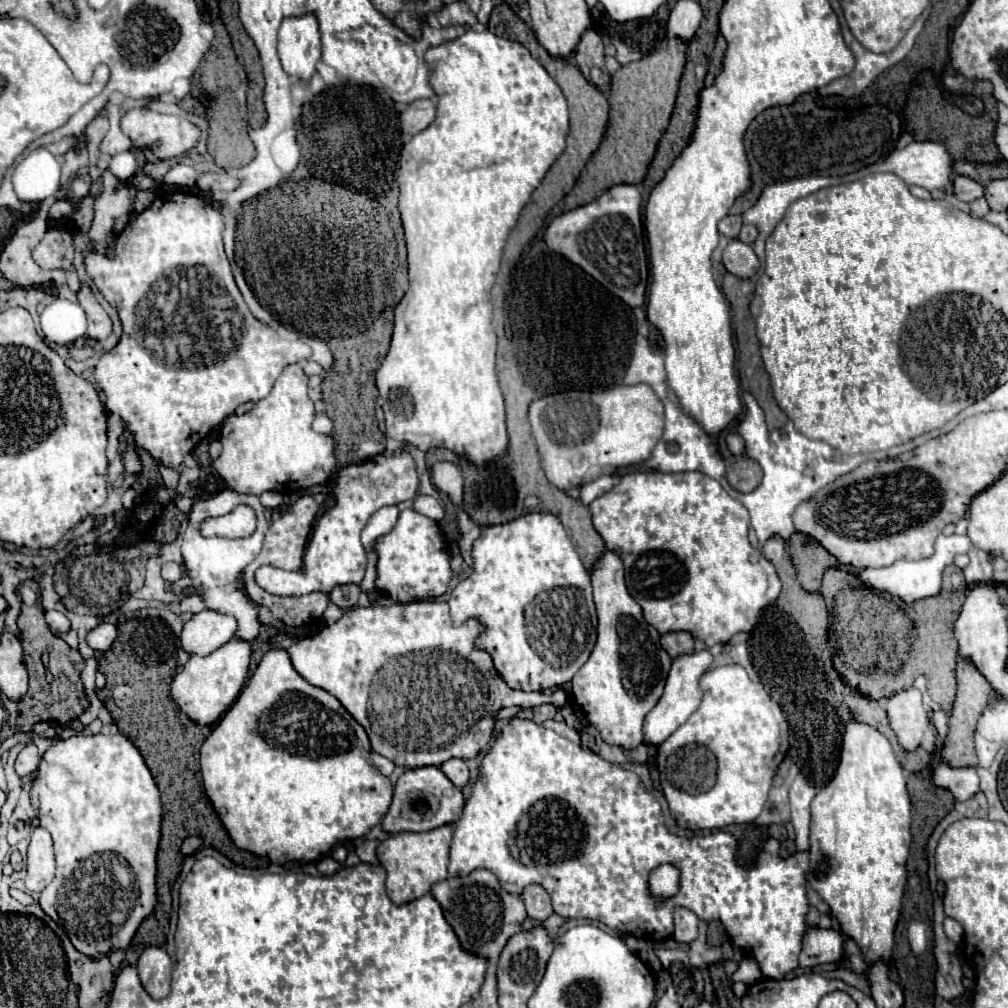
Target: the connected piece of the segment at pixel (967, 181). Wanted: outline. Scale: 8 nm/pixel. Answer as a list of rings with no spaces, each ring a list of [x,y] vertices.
[[[956,176],[954,178],[954,194],[956,194],[958,200],[972,202],[972,200],[976,200],[976,198],[980,198],[984,194],[984,188],[976,180],[972,180],[968,176]]]

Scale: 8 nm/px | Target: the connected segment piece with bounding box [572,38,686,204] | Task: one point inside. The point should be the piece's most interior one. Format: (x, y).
(642, 95)

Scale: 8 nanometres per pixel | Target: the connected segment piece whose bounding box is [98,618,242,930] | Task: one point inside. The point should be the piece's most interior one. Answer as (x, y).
(169, 741)

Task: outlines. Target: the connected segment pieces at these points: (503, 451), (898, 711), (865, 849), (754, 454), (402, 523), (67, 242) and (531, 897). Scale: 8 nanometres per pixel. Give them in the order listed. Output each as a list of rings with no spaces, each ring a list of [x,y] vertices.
[[[468,30],[454,42],[430,48],[426,52],[426,62],[430,66],[436,66],[430,84],[438,94],[438,114],[432,126],[416,134],[404,148],[400,156],[400,170],[398,170],[398,186],[400,186],[400,214],[402,214],[402,226],[406,246],[408,246],[408,278],[410,288],[406,290],[404,298],[396,306],[396,322],[394,322],[394,334],[392,334],[392,346],[382,362],[382,366],[376,372],[376,386],[382,396],[382,410],[386,416],[386,436],[414,442],[420,450],[430,448],[448,448],[454,454],[464,454],[474,462],[476,466],[482,466],[486,462],[494,462],[494,458],[504,458],[508,454],[508,430],[506,430],[506,416],[504,416],[504,398],[496,380],[496,332],[492,328],[492,300],[490,290],[494,286],[502,250],[508,238],[508,232],[516,224],[520,210],[530,200],[534,188],[540,184],[548,168],[554,164],[554,160],[562,154],[566,146],[566,134],[568,134],[568,110],[566,110],[566,98],[560,90],[560,86],[550,78],[550,74],[542,68],[538,60],[530,56],[530,52],[518,44],[504,38],[494,36],[492,32],[472,32]]]
[[[908,688],[896,692],[888,700],[888,720],[898,736],[898,742],[906,750],[914,750],[930,728],[930,718],[922,706],[922,692],[918,688]]]
[[[858,720],[846,722],[840,764],[834,778],[812,798],[810,814],[810,886],[830,906],[832,914],[842,926],[842,932],[858,942],[868,962],[888,960],[892,954],[894,928],[900,916],[906,886],[906,858],[912,842],[912,802],[906,790],[904,770],[892,750],[890,740],[882,732]]]
[[[750,392],[742,394],[742,404],[744,404],[746,412],[742,414],[744,418],[738,424],[738,434],[746,442],[746,454],[762,466],[764,478],[754,492],[750,492],[750,494],[730,492],[730,496],[738,498],[748,508],[750,520],[752,520],[752,526],[756,530],[760,544],[764,544],[774,534],[788,540],[796,532],[792,514],[794,514],[798,502],[812,498],[818,490],[822,490],[822,486],[834,482],[838,476],[842,476],[870,460],[871,452],[870,454],[844,454],[840,450],[836,450],[834,446],[828,446],[826,442],[816,442],[816,440],[802,436],[800,432],[794,430],[792,420],[786,422],[786,426],[780,430],[768,430],[766,422],[764,422],[764,412]]]
[[[404,508],[398,516],[394,528],[374,542],[376,560],[376,588],[388,594],[398,604],[418,602],[426,598],[440,598],[448,590],[452,578],[450,552],[446,540],[440,532],[440,526],[418,514],[414,508]]]
[[[62,226],[48,228],[40,244],[32,250],[34,262],[44,270],[64,270],[74,268],[74,232]]]
[[[538,884],[526,886],[524,892],[522,892],[522,898],[524,898],[524,904],[526,904],[526,912],[532,920],[542,922],[552,914],[550,896],[542,886],[538,886]]]

